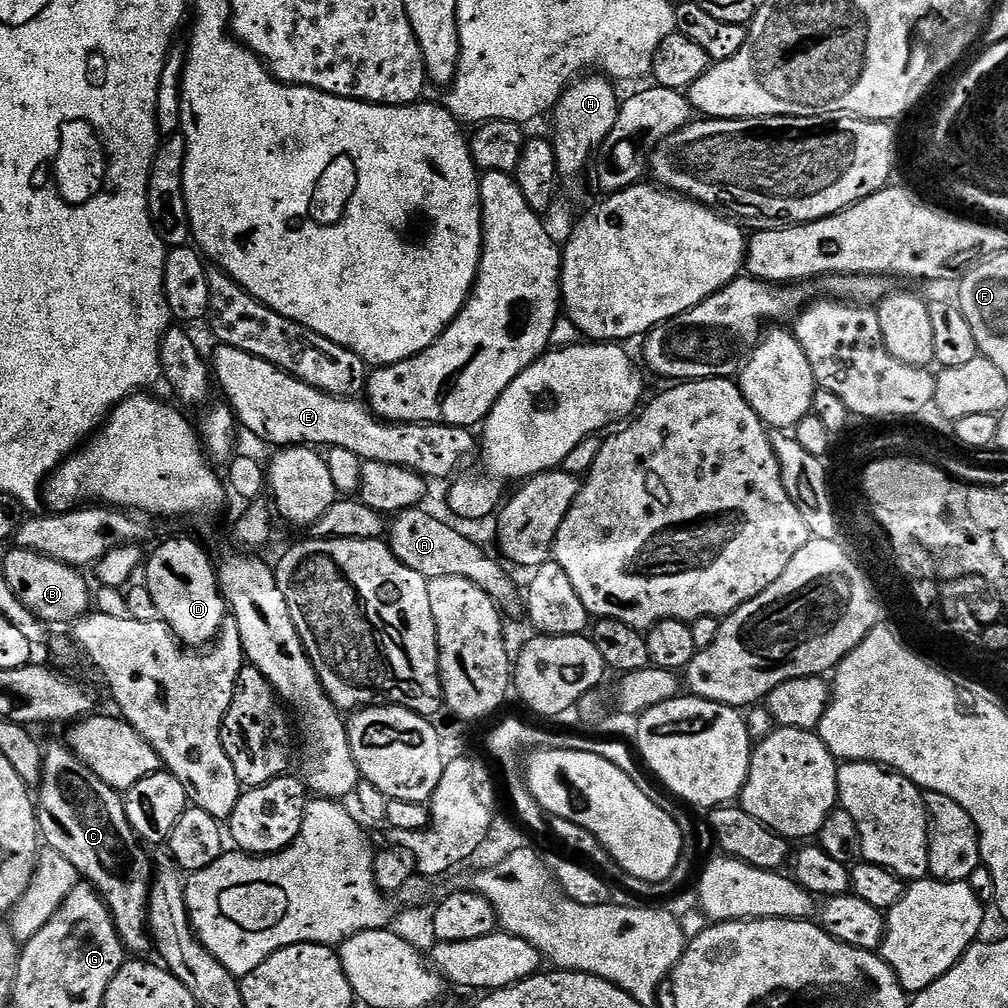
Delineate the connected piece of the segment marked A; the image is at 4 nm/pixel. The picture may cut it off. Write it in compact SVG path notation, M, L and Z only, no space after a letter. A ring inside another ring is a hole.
M421 510L401 512L391 521L386 532L386 543L398 559L410 570L422 574L427 581L434 578L457 576L468 578L474 586L478 586L492 596L497 602L508 600L515 594L516 588L512 585L507 574L499 562L492 556L487 556L485 549L464 538L457 531L452 530L443 522L430 518L429 514Z

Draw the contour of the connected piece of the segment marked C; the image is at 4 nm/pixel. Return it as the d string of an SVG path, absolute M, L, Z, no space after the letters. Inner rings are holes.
M63 743L52 744L43 749L44 755L44 769L40 775L38 781L38 789L40 788L40 796L38 792L38 819L40 821L40 835L43 843L47 845L49 849L58 854L62 854L62 858L66 858L66 862L70 862L76 868L77 873L87 883L91 884L96 889L96 893L103 900L104 905L108 908L108 913L112 915L112 922L116 927L117 938L124 944L125 953L128 954L148 954L153 951L152 938L148 934L148 890L150 887L150 879L152 872L148 870L146 864L146 856L143 852L145 849L142 847L141 841L138 839L135 830L128 825L128 819L126 818L126 810L124 809L124 802L121 793L117 789L106 786L106 782L102 782L102 778L98 778L98 774L94 774L92 770L86 767L81 760L72 753L72 749L65 746Z

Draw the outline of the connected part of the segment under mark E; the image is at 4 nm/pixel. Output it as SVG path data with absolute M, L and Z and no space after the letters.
M217 343L216 349L210 352L210 367L215 383L224 391L223 399L229 408L236 413L239 427L244 428L252 436L265 440L268 444L276 444L277 449L293 446L321 446L325 449L341 448L350 450L350 454L358 454L361 462L386 462L390 466L402 466L414 470L420 476L451 477L451 472L471 454L477 451L478 440L467 428L455 428L449 424L389 424L372 413L367 403L347 396L331 396L298 378L289 372L283 372L278 366L258 358L241 348Z

